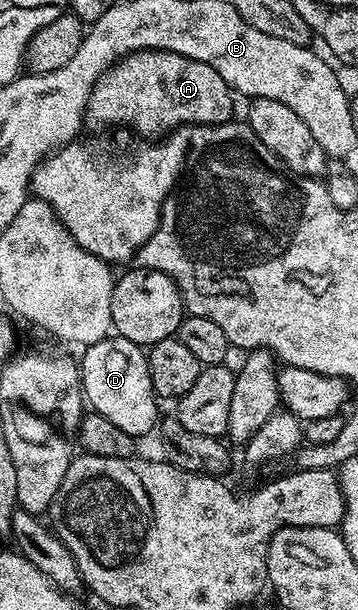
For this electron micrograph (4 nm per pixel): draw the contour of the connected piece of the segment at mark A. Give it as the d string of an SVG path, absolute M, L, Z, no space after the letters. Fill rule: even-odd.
M142 49L139 53L129 53L115 62L111 68L99 76L97 83L93 87L93 91L89 95L89 103L87 104L86 124L90 125L124 125L127 129L132 129L135 133L147 137L143 139L159 139L171 132L173 129L179 128L180 125L220 125L226 121L232 120L235 105L231 102L233 98L233 90L225 83L225 79L221 79L221 75L217 75L217 71L213 71L213 67L209 67L205 63L201 63L197 59L189 59L185 55L177 55L173 51L161 51L160 49Z

